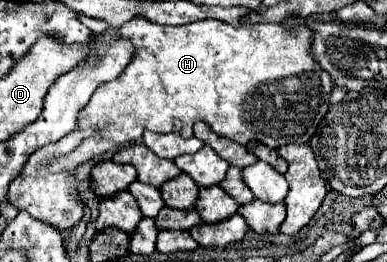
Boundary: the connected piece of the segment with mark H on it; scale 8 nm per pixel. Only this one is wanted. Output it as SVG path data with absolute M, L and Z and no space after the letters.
M137 16L137 20L131 20L129 24L125 24L125 28L119 28L119 36L125 36L127 40L131 40L135 44L135 56L133 60L127 64L127 70L121 72L121 76L117 76L117 80L111 80L109 84L101 84L101 88L97 88L89 100L89 104L85 108L81 108L81 112L77 114L77 128L97 128L97 138L89 138L83 140L69 156L59 156L57 160L53 160L51 168L53 172L61 172L67 168L75 168L81 162L91 160L93 156L105 154L109 150L117 150L121 146L125 146L127 142L135 142L141 140L143 130L153 130L153 132L179 132L183 138L191 138L193 136L193 124L195 122L205 122L211 126L213 132L237 142L237 144L247 144L249 140L257 140L269 148L279 148L281 144L307 144L311 140L311 136L315 134L319 122L323 120L323 116L329 110L329 94L333 90L331 78L329 74L321 68L321 66L313 66L313 56L309 52L311 48L311 32L307 26L299 26L295 30L285 30L281 24L245 24L241 28L235 28L227 22L219 22L219 20L197 20L185 26L161 26L161 24L153 24L149 20L145 20L143 16Z

